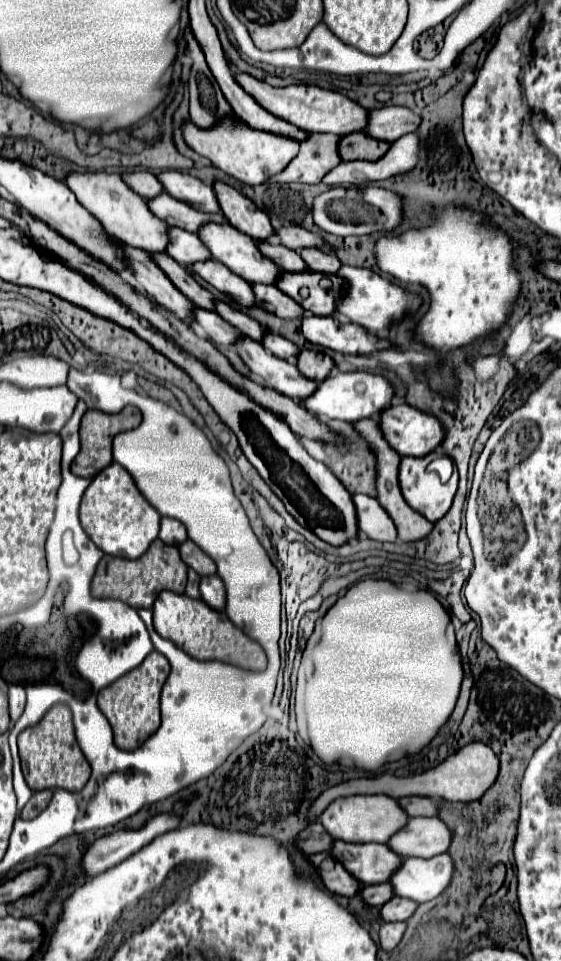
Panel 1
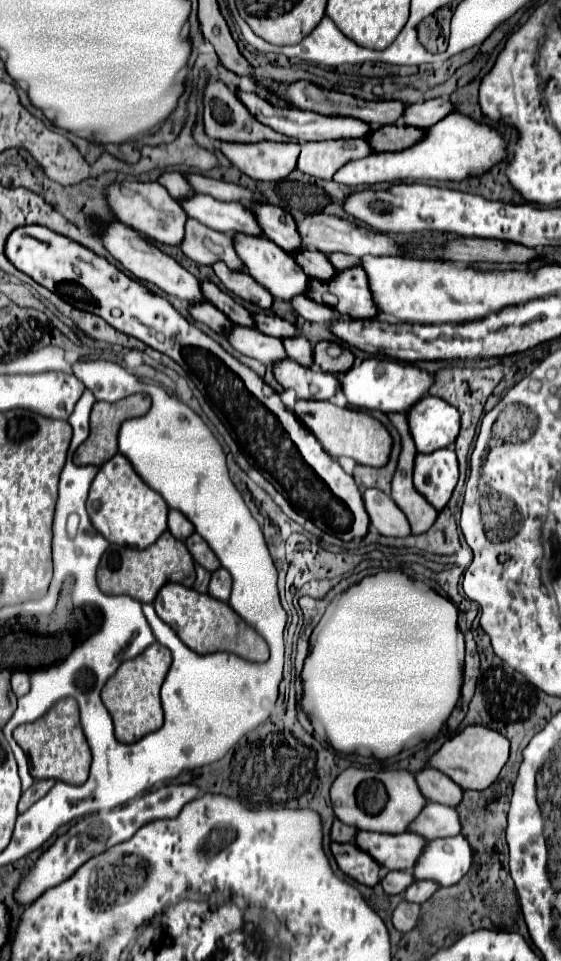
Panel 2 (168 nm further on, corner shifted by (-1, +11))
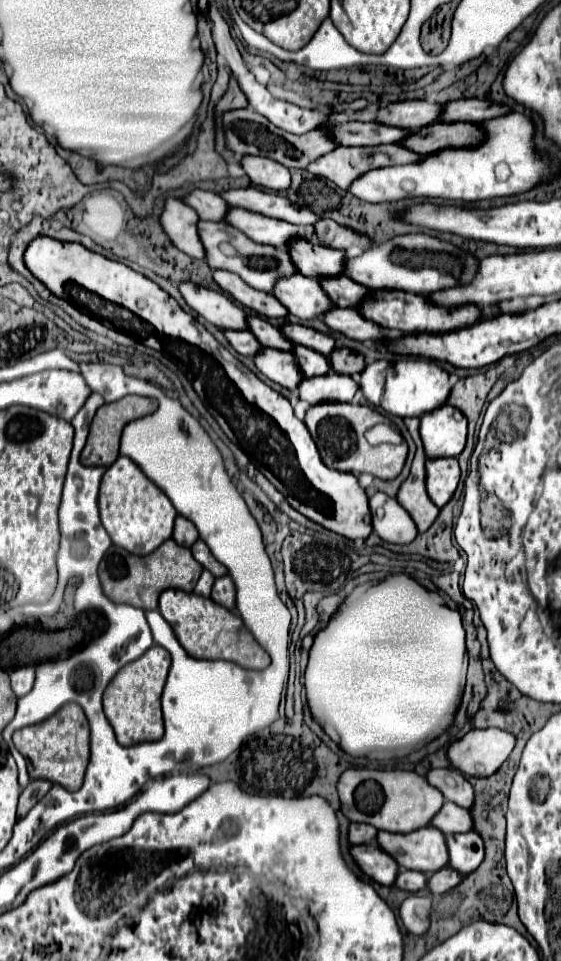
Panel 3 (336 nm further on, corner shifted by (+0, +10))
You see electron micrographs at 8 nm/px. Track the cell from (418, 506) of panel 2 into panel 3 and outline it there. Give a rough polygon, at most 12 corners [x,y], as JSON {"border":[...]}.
{"border":[[405,418],[417,444],[411,472],[397,492],[417,530],[435,522],[439,508],[425,490],[419,418]]}

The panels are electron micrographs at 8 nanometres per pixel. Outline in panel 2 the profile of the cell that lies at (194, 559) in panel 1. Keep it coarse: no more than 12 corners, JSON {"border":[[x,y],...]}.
{"border":[[198,533],[186,545],[194,561],[216,571],[220,561]]}

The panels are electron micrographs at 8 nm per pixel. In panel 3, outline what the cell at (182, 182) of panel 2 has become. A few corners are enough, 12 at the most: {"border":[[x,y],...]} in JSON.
{"border":[[199,190],[183,196],[201,220],[221,220],[229,210],[215,192]]}

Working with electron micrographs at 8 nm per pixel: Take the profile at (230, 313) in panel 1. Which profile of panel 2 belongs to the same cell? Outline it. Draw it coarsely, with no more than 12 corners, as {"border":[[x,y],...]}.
{"border":[[254,315],[256,329],[288,339],[300,331],[286,319]]}

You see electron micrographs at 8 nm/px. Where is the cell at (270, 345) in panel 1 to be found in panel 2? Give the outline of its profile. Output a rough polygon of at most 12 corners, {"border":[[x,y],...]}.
{"border":[[300,337],[284,339],[290,359],[312,367],[312,345]]}

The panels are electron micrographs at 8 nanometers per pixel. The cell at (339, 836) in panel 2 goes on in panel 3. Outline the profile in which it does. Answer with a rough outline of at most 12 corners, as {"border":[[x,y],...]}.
{"border":[[349,824],[349,842],[373,842],[377,830],[367,824]]}

